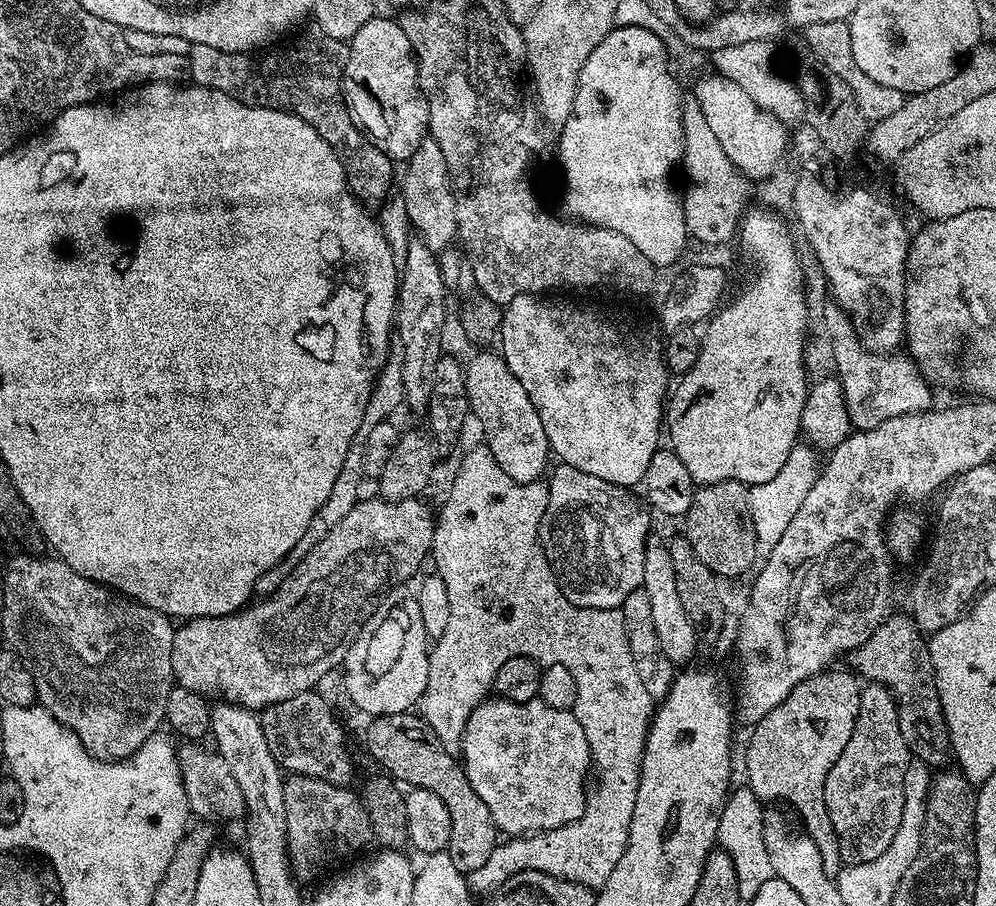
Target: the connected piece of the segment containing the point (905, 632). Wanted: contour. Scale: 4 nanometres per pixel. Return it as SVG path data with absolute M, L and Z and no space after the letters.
M889 615L852 652L847 653L851 671L857 677L874 684L884 684L892 692L898 706L898 730L902 730L909 753L916 756L921 765L944 766L954 752L954 742L948 736L948 723L938 698L938 686L934 674L934 662L930 662L930 650L925 633L912 621L911 615Z

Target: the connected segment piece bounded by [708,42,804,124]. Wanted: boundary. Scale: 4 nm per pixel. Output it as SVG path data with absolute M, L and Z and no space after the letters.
M746 42L745 45L724 46L709 53L713 68L719 75L730 78L754 99L765 112L778 117L785 124L801 121L804 115L804 100L795 83L784 74L776 62L775 48L770 42Z

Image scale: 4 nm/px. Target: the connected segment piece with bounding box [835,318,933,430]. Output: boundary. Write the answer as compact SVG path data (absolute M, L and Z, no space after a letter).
M840 319L837 326L843 337L848 338L848 335L852 335L850 340L850 344L853 347L852 352L849 355L839 355L839 365L835 375L838 377L841 390L844 392L844 405L848 409L853 429L863 430L865 428L873 428L890 418L898 418L899 416L914 414L915 412L927 412L933 407L931 392L933 389L930 387L929 381L920 375L920 369L916 367L915 360L904 354L900 356L901 354L870 352L860 343L859 335L853 335L853 325L847 319Z

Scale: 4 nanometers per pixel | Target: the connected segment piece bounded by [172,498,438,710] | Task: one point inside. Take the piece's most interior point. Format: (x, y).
(283, 645)

